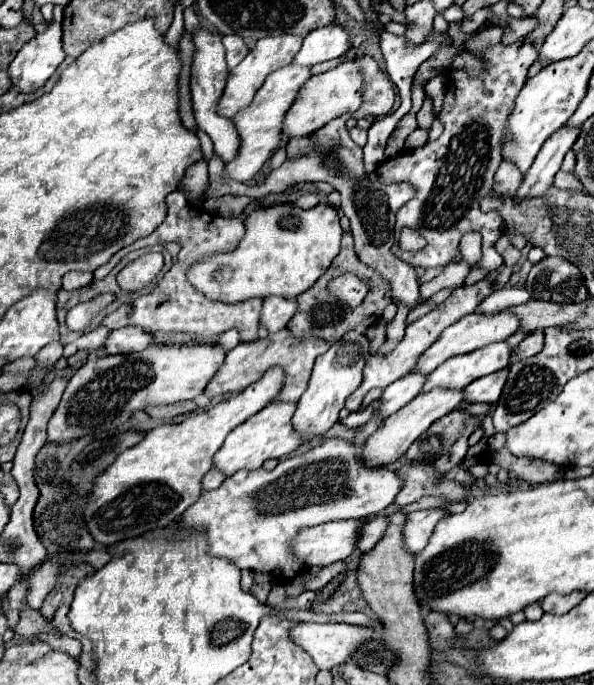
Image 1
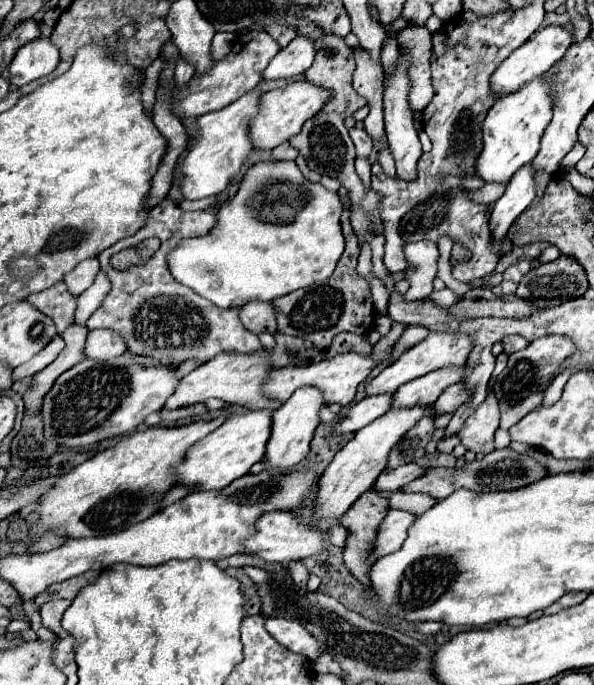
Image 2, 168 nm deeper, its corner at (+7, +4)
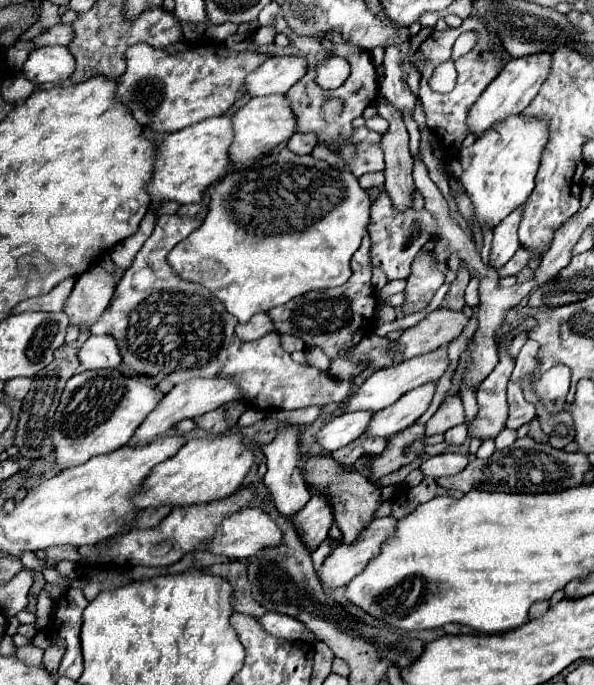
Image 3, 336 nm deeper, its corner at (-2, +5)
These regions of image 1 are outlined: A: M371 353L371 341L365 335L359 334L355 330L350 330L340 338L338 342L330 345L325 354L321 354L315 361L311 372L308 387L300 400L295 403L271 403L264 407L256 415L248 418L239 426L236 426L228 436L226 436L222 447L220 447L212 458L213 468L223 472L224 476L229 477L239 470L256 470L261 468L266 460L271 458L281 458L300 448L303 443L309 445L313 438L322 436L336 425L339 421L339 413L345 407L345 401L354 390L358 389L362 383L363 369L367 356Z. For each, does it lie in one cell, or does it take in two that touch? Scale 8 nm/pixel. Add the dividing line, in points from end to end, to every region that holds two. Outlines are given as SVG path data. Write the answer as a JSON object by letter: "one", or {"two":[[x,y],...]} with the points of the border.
{"A":{"two":[[297,403],[290,421],[292,428],[304,442]]}}

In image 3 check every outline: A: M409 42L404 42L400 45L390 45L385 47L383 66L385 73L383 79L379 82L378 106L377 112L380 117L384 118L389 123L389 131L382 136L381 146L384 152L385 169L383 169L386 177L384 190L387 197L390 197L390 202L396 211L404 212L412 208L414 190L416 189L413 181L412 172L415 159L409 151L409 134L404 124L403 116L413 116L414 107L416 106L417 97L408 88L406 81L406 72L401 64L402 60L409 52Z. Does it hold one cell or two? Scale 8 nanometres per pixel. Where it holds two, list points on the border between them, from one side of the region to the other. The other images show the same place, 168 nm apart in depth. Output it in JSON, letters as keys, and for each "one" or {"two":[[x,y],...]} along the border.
{"A":{"two":[[378,97],[384,97],[403,115]]}}

